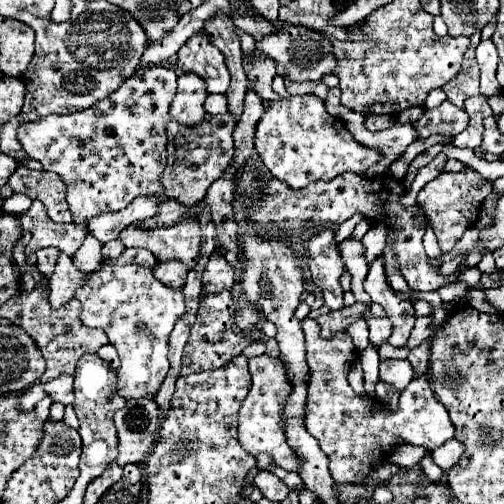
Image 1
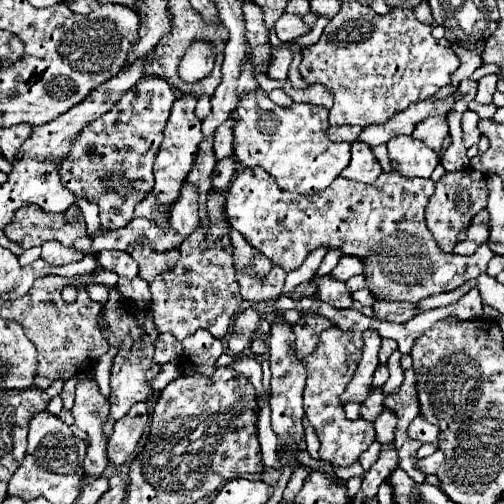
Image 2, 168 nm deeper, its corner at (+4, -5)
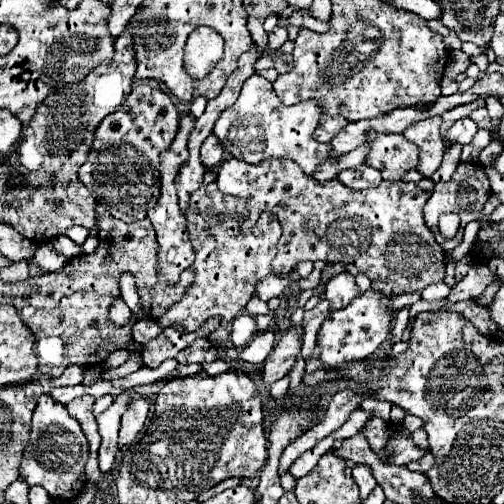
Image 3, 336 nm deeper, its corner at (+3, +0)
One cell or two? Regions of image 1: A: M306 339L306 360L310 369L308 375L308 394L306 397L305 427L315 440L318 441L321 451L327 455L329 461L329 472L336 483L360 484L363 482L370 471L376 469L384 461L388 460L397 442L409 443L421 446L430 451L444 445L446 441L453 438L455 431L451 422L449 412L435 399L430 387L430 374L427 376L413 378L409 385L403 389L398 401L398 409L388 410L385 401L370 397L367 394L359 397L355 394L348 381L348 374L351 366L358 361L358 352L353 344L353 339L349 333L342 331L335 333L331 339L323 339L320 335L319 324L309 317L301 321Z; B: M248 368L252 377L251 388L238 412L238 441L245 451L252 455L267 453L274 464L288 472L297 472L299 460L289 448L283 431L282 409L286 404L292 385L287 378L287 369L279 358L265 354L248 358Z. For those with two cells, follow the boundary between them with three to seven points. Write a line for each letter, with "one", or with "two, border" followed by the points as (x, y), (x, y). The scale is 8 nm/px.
A: one
B: one

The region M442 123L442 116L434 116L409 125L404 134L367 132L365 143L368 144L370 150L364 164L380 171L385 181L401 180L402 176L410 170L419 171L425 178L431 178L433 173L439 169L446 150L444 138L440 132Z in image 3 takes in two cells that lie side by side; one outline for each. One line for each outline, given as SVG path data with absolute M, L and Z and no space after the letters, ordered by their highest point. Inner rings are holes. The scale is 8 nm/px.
M442 116L428 117L409 125L403 134L407 141L418 146L419 164L415 170L425 178L431 178L443 160L446 148L440 132L442 123Z
M367 132L368 155L364 164L380 171L383 180L401 180L419 164L418 146L401 133Z

